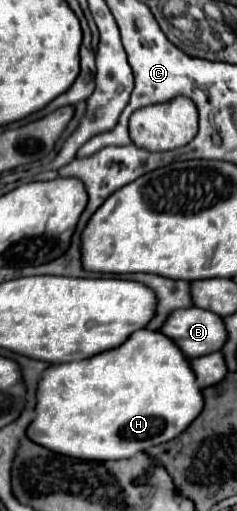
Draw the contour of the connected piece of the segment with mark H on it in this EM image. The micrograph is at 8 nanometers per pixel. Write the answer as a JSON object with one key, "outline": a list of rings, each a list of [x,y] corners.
{"outline":[[[144,329],[144,333],[130,337],[128,345],[120,345],[116,353],[104,353],[104,357],[92,357],[92,361],[60,363],[48,369],[40,381],[36,415],[28,427],[28,439],[46,449],[54,449],[54,453],[64,453],[76,459],[130,459],[140,451],[182,435],[202,409],[204,397],[202,389],[196,385],[196,373],[190,359],[164,333]]]}

